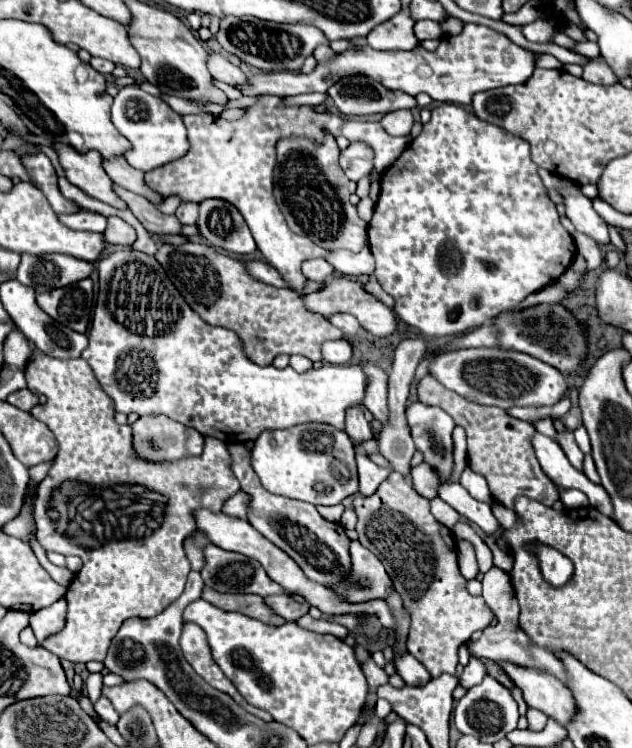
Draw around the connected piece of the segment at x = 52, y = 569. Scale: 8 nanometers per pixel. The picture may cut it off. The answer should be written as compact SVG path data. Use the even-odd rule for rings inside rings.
M32 538L32 544L30 544L36 552L36 557L41 564L41 566L50 574L52 579L58 584L68 587L72 582L72 573L65 567L59 567L52 564L46 557L45 552L43 551L40 544L36 542L36 538Z

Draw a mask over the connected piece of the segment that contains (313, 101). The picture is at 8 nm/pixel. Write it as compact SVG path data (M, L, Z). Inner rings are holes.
M302 94L302 96L294 96L294 98L286 98L284 102L290 106L320 106L326 102L326 94Z

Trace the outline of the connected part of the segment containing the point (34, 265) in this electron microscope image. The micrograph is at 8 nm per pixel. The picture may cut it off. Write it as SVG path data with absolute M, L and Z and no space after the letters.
M22 254L20 268L16 270L16 280L32 286L36 292L48 292L54 288L70 286L88 278L94 270L92 262L72 258L68 254L44 254L28 256Z

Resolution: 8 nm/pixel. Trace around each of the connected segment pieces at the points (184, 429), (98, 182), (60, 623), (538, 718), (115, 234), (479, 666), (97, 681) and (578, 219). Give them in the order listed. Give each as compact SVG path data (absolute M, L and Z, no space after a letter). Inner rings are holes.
M142 416L132 424L134 448L148 460L178 460L200 456L204 436L168 416Z
M62 142L52 144L52 148L56 150L60 166L64 168L70 184L78 186L82 192L104 204L110 204L114 208L126 208L126 204L122 204L122 200L112 190L112 182L102 168L100 152L90 150L86 154L80 154L72 146Z
M58 600L50 608L30 614L30 628L34 630L38 642L42 642L50 634L64 628L64 620L66 620L66 600Z
M528 708L528 712L526 712L526 718L528 718L528 728L530 730L544 730L544 726L546 726L546 720L548 720L548 716L544 714L544 712L540 712L540 710L534 710L534 708Z
M112 216L108 218L108 228L104 232L106 242L110 244L120 244L120 246L132 246L136 240L136 232L130 224L126 224L124 220Z
M470 658L468 666L464 668L464 672L462 672L462 676L460 676L460 686L468 690L468 688L480 684L484 676L486 676L486 668L484 668L484 664L482 664L480 660L476 660L476 658Z
M90 674L86 680L86 694L94 702L102 694L102 674Z
M564 188L560 190L560 196L566 208L566 216L574 224L574 228L578 232L592 236L600 246L608 246L610 244L608 224L596 214L596 210L592 208L592 200L588 200L576 188Z

